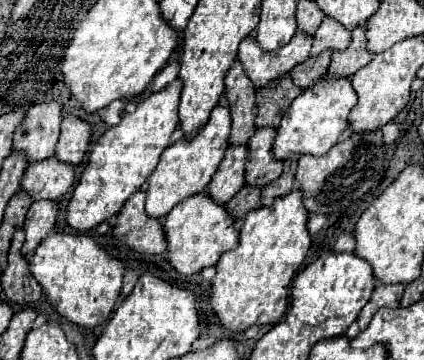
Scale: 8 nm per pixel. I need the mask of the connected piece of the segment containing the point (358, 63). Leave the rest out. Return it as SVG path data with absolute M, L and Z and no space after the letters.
M361 26L353 32L353 40L351 40L349 48L345 52L333 54L327 72L333 74L331 80L351 78L359 68L369 64L371 58L373 56L369 56L369 52L365 52L365 26Z

